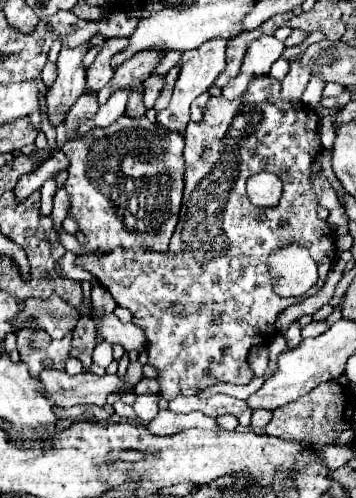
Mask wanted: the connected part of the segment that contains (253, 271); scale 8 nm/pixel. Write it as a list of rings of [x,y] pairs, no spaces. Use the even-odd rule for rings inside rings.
[[[270,76],[252,78],[246,92],[236,100],[212,96],[204,106],[204,118],[200,122],[190,122],[184,132],[186,186],[180,218],[168,250],[160,254],[144,248],[114,248],[110,252],[88,252],[76,258],[76,266],[100,280],[116,304],[134,314],[132,322],[148,340],[148,364],[158,372],[156,380],[164,400],[198,394],[218,382],[248,384],[254,378],[254,372],[248,366],[248,352],[254,346],[270,344],[276,334],[274,322],[278,314],[288,306],[298,304],[298,298],[280,298],[272,292],[268,274],[268,256],[272,250],[278,250],[288,242],[302,244],[312,254],[320,272],[320,282],[308,294],[322,290],[332,268],[328,256],[336,256],[336,244],[328,222],[320,220],[316,214],[318,198],[314,196],[310,182],[314,156],[322,150],[318,122],[320,116],[312,108],[282,100],[280,82]],[[258,172],[272,172],[282,180],[284,192],[276,208],[260,210],[248,200],[246,180]]]

